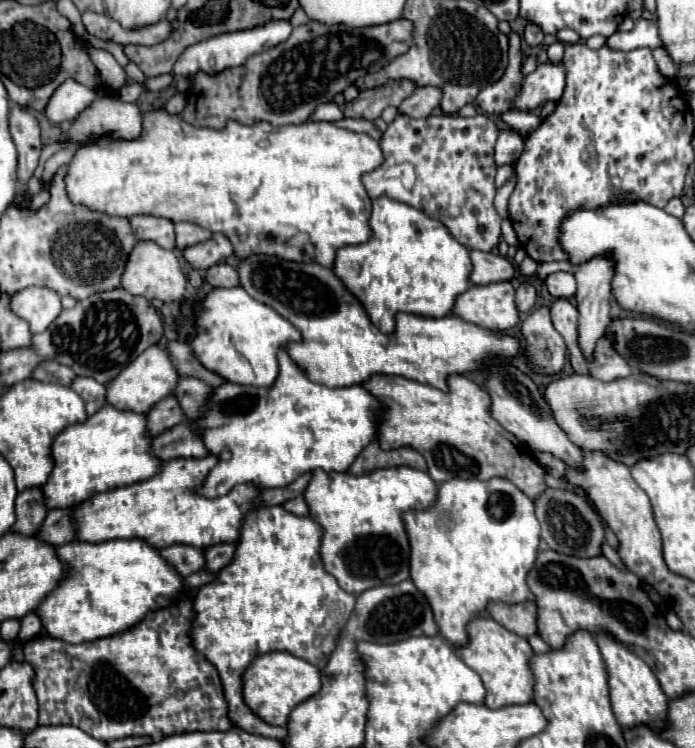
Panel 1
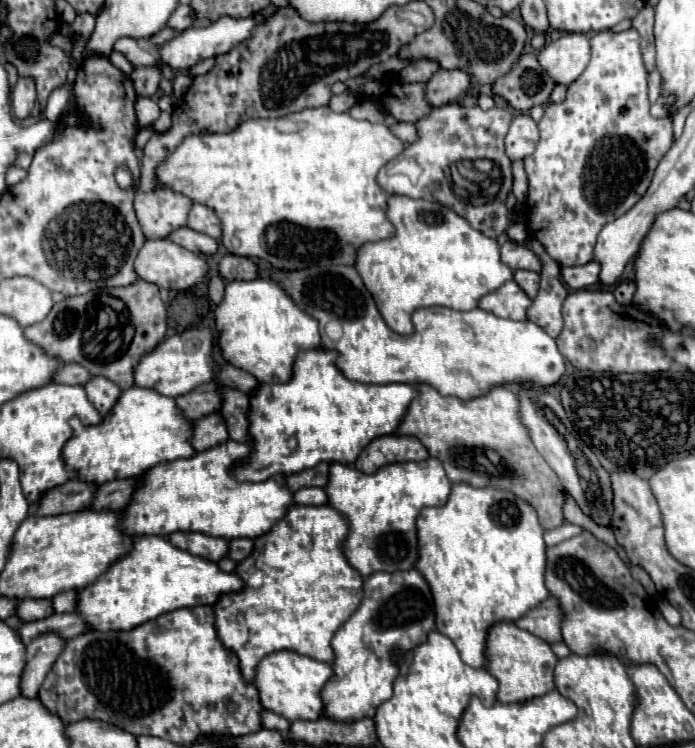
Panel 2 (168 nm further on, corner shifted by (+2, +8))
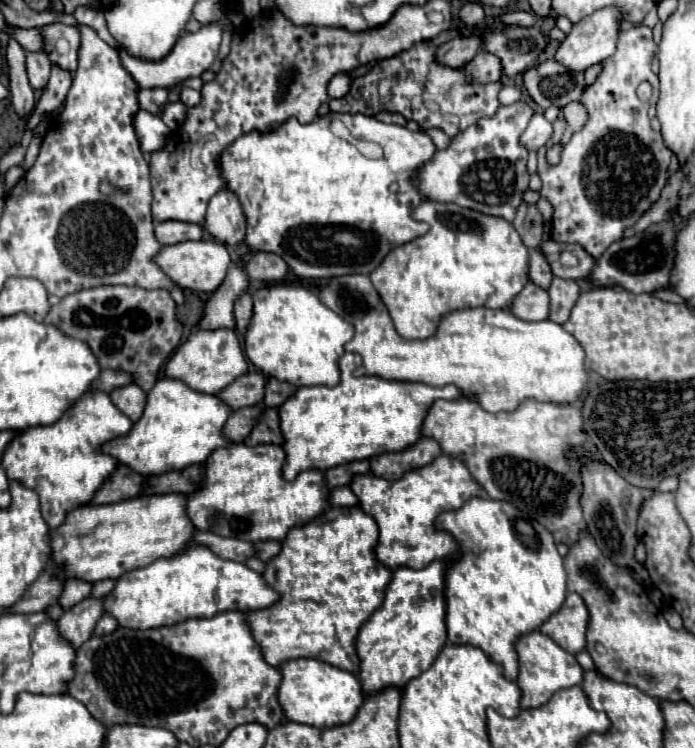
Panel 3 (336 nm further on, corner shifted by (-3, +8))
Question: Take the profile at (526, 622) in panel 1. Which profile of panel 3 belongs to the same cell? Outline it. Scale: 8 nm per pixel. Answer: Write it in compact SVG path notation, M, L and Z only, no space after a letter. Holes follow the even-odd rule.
M567 593L563 607L555 615L551 615L539 631L549 635L559 647L575 655L585 651L587 623L589 611L585 607L585 601L577 593Z

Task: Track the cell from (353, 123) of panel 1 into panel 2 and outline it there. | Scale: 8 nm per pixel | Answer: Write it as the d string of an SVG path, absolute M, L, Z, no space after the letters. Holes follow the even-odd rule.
M396 123L396 125L390 125L390 131L404 143L412 143L416 139L416 129L412 123Z

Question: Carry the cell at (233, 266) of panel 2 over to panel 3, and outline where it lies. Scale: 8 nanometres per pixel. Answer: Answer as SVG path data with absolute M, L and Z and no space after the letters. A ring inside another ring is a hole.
M257 251L247 263L247 275L257 283L275 283L289 275L289 265L279 255Z

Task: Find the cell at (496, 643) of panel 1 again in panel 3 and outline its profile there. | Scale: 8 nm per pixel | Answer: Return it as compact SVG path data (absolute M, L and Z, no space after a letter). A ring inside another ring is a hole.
M533 631L529 635L523 635L517 641L517 653L519 653L517 685L523 691L523 699L521 699L523 709L541 707L553 697L555 691L583 683L583 669L577 663L575 655L563 651L549 635L543 635L541 631Z

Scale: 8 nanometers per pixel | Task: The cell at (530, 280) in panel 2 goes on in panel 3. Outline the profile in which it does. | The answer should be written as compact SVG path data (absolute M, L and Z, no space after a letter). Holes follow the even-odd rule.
M539 247L531 249L529 255L531 255L531 265L529 265L529 277L531 277L531 281L535 285L547 289L551 285L551 279L553 279L549 261L545 259L545 255L543 255L543 251Z

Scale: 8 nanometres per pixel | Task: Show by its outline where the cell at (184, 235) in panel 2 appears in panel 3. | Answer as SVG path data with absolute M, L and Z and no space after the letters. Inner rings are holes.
M165 221L155 223L155 235L161 245L175 245L181 241L197 241L201 239L201 227L193 223L177 223L177 221Z

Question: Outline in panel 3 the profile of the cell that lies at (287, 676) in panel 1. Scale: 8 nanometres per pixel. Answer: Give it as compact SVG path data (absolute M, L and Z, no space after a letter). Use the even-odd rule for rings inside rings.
M291 659L281 665L281 673L283 681L279 687L279 703L289 721L313 725L319 729L345 725L357 715L361 703L365 701L361 681L353 673L333 667L325 661Z

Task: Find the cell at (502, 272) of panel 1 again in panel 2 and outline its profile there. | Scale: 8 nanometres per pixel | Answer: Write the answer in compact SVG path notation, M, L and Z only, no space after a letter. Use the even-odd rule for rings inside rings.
M506 241L500 247L500 259L504 265L508 265L512 271L516 269L528 269L528 271L540 271L538 257L524 245L518 245L514 241Z

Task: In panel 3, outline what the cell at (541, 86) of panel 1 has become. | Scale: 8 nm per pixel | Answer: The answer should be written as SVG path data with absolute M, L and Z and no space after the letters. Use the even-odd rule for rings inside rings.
M605 7L595 11L593 15L587 15L585 19L573 25L569 37L561 43L557 51L557 61L573 71L585 71L591 65L605 61L617 49L617 35L621 31L621 23L623 23L623 13L617 7Z

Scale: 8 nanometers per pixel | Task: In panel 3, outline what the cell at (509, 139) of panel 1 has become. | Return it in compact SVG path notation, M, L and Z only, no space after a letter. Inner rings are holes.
M535 113L533 119L529 121L525 133L521 135L521 143L529 151L533 151L533 149L539 149L545 143L549 143L551 137L553 137L553 125L551 125L551 121L547 121L543 117L543 113Z

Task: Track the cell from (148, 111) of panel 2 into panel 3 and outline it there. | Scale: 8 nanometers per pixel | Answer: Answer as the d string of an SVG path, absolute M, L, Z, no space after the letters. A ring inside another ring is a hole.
M179 101L179 103L169 103L163 107L161 111L161 119L165 121L165 125L175 131L183 121L185 121L185 115L187 115L187 107Z

